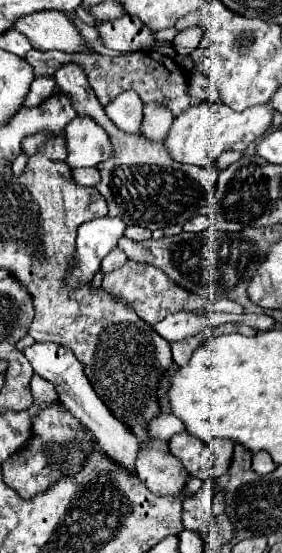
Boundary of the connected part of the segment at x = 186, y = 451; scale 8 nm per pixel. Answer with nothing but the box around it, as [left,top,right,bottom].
[168,432,232,478]

